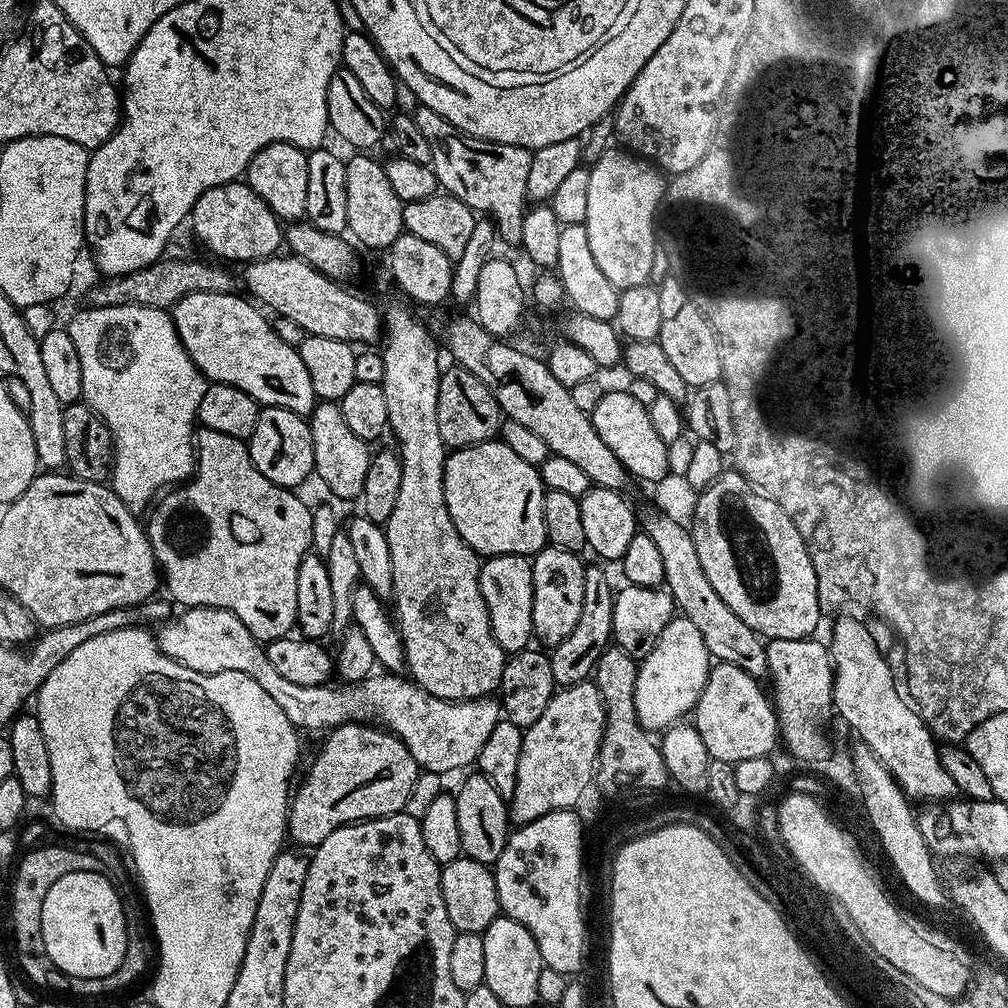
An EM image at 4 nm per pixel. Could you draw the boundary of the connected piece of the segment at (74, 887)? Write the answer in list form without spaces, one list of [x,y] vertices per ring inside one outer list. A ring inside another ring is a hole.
[[[75,872],[74,874],[66,874],[62,878],[58,878],[58,882],[54,882],[54,886],[50,886],[50,890],[46,890],[46,898],[42,902],[42,937],[45,942],[45,950],[43,954],[48,957],[54,966],[65,973],[68,977],[77,980],[89,980],[95,982],[100,978],[104,978],[108,974],[114,973],[118,966],[121,965],[123,955],[126,954],[127,948],[127,926],[130,923],[129,917],[124,917],[124,904],[120,901],[120,896],[116,893],[116,888],[107,880],[104,872]]]

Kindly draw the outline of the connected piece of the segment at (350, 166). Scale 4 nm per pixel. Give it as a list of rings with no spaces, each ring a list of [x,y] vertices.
[[[356,154],[353,160],[349,159],[346,163],[347,231],[352,232],[351,239],[357,245],[365,244],[368,248],[388,250],[398,237],[405,235],[405,203],[398,198],[398,194],[394,194],[394,189],[390,187],[390,178],[386,178],[383,163],[379,159],[371,160],[368,156],[371,155]]]

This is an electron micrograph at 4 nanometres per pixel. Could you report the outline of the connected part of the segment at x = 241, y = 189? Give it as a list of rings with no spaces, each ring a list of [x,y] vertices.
[[[247,182],[214,186],[198,198],[190,215],[193,218],[195,239],[204,243],[221,261],[240,260],[241,265],[275,256],[282,248],[282,224],[278,217],[254,194]]]

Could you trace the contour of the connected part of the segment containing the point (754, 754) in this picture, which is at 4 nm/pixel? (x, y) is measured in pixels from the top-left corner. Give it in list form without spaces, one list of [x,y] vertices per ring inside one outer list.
[[[716,662],[709,667],[706,686],[694,709],[694,723],[713,759],[735,766],[746,758],[771,757],[776,744],[778,748],[776,710],[769,693],[760,687],[761,681],[738,666]]]

